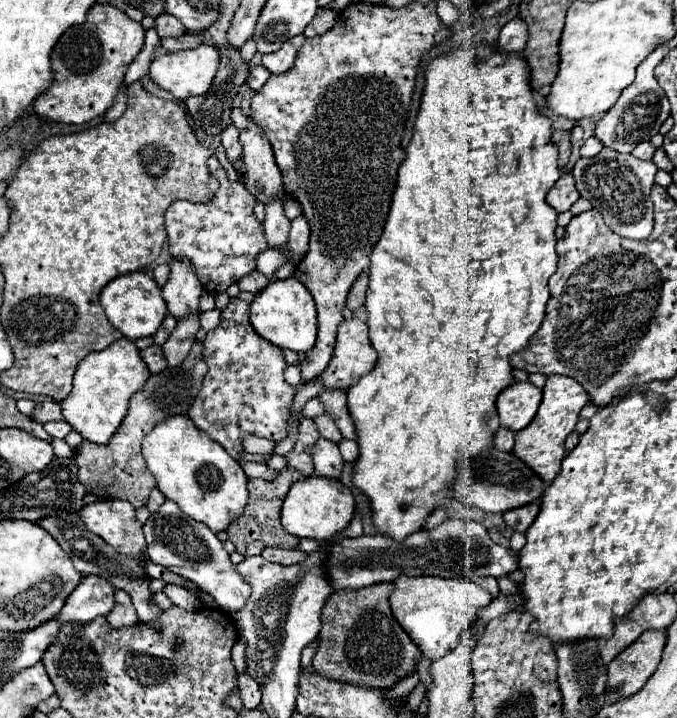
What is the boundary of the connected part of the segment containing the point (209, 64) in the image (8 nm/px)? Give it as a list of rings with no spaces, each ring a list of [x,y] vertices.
[[[200,44],[198,48],[182,50],[182,52],[176,52],[176,54],[164,54],[164,56],[158,56],[156,60],[152,60],[150,78],[160,88],[172,92],[178,100],[186,100],[190,96],[204,94],[210,88],[212,78],[214,78],[216,70],[218,70],[218,60],[220,60],[220,52],[218,52],[216,46]]]

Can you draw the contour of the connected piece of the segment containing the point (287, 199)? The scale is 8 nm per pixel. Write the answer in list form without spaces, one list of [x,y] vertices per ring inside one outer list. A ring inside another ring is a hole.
[[[288,194],[284,196],[284,214],[288,220],[294,220],[298,214],[302,214],[302,206],[294,196],[288,196]]]

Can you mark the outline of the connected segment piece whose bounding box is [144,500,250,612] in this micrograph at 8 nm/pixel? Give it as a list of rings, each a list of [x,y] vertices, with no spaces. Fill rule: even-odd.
[[[166,500],[158,512],[150,514],[144,524],[144,536],[148,544],[148,556],[152,562],[166,566],[170,572],[194,582],[202,590],[214,596],[220,608],[240,610],[246,596],[250,596],[250,586],[234,572],[228,552],[222,542],[200,522],[186,516],[172,500]]]

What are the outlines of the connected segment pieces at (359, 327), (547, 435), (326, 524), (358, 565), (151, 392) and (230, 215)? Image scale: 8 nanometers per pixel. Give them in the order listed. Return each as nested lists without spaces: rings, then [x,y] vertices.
[[[356,318],[342,320],[332,360],[320,374],[320,380],[328,388],[348,390],[376,366],[376,360],[376,350],[368,338],[368,324]]]
[[[548,376],[546,386],[542,390],[544,390],[544,398],[538,408],[538,414],[524,430],[516,434],[516,444],[512,448],[512,454],[518,456],[522,462],[526,462],[544,482],[550,484],[558,476],[560,464],[566,456],[564,440],[574,430],[580,418],[580,410],[588,402],[588,396],[584,388],[574,378],[568,376]]]
[[[310,476],[292,484],[284,506],[282,506],[282,526],[286,532],[298,538],[314,538],[326,542],[346,530],[354,514],[354,496],[340,480]]]
[[[444,520],[438,528],[424,532],[418,530],[410,536],[406,536],[402,542],[378,534],[378,536],[360,536],[360,538],[340,538],[336,542],[332,542],[328,546],[328,560],[326,560],[326,572],[328,578],[334,586],[334,590],[340,588],[366,588],[370,584],[378,584],[378,582],[394,582],[398,576],[406,574],[406,576],[442,576],[442,578],[474,578],[474,576],[494,576],[500,578],[504,574],[510,574],[518,568],[518,554],[512,554],[508,548],[502,548],[498,544],[494,544],[488,538],[488,532],[482,524],[478,522],[464,522],[464,520]]]
[[[194,342],[190,356],[178,368],[166,368],[164,372],[150,376],[142,390],[138,390],[132,400],[126,418],[104,446],[90,444],[88,440],[76,450],[78,478],[86,484],[86,490],[102,500],[128,500],[134,508],[146,506],[150,492],[156,488],[154,476],[148,472],[142,456],[142,438],[162,420],[174,414],[186,414],[196,394],[200,392],[202,380],[208,372],[208,366],[202,360],[202,342]]]
[[[212,154],[208,158],[210,174],[220,180],[214,202],[194,204],[194,202],[174,202],[164,214],[164,226],[168,234],[168,250],[172,258],[186,260],[192,264],[194,274],[202,282],[206,292],[224,292],[230,284],[238,282],[242,276],[256,270],[256,256],[268,248],[262,224],[254,216],[254,196],[246,192],[246,186],[232,182],[226,170]]]

